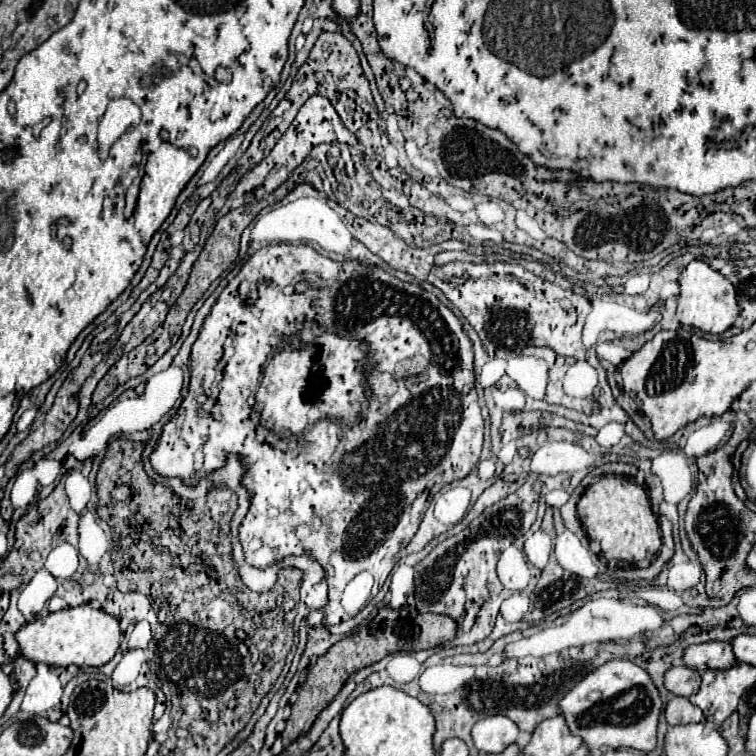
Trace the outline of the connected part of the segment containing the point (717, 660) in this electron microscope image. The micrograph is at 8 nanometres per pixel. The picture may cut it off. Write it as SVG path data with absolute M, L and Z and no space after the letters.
M705 642L705 644L689 646L685 650L683 662L685 666L695 668L699 672L709 668L727 670L733 668L733 664L739 664L737 658L733 656L733 648L729 642Z

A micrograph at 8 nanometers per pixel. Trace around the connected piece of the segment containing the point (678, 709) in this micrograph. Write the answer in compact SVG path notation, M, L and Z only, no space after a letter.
M673 696L665 708L665 718L669 726L677 726L677 724L689 724L689 722L703 722L705 714L701 712L701 708L693 706L689 698Z

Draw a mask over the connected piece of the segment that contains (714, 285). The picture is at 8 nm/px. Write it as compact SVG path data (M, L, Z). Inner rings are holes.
M701 260L689 262L679 276L679 286L681 286L681 294L679 294L677 318L683 326L693 326L699 328L701 332L711 332L711 334L723 334L735 324L739 316L735 288L723 274L713 270L709 264Z

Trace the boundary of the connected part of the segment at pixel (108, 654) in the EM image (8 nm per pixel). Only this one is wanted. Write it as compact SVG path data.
M89 604L51 612L45 618L37 618L31 624L25 624L17 632L17 642L21 654L31 662L45 662L49 666L103 666L107 664L123 640L117 618L109 616L103 610L95 610Z

